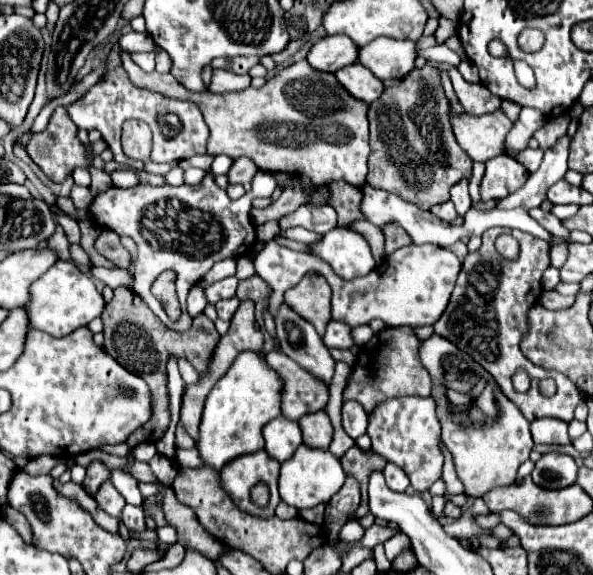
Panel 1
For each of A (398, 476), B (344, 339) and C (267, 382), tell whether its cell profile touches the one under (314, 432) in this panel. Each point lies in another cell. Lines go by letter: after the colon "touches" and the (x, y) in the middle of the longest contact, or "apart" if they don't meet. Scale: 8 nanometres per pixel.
A: apart
B: apart
C: apart

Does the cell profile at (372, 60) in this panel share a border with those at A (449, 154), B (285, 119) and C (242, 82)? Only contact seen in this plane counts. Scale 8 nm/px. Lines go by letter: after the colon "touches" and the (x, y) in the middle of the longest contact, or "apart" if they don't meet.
A: touches (405, 75)
B: apart
C: apart

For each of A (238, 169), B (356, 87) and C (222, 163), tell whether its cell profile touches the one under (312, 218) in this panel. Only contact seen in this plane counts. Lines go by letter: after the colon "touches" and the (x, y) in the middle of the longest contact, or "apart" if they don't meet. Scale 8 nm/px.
A: apart
B: apart
C: apart

